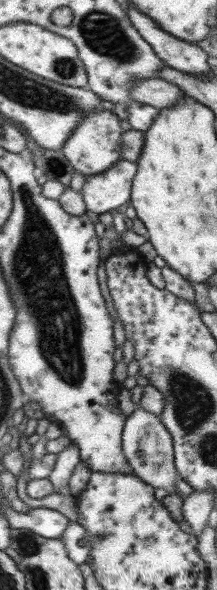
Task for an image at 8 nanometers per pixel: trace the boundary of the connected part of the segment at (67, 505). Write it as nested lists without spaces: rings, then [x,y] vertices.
[[[22,472],[22,476],[18,476],[16,480],[16,491],[20,499],[26,503],[31,509],[45,507],[59,511],[65,515],[69,521],[77,522],[78,519],[78,506],[77,499],[68,493],[54,492],[42,500],[34,500],[26,493],[26,486],[28,479],[25,478],[26,472]]]

